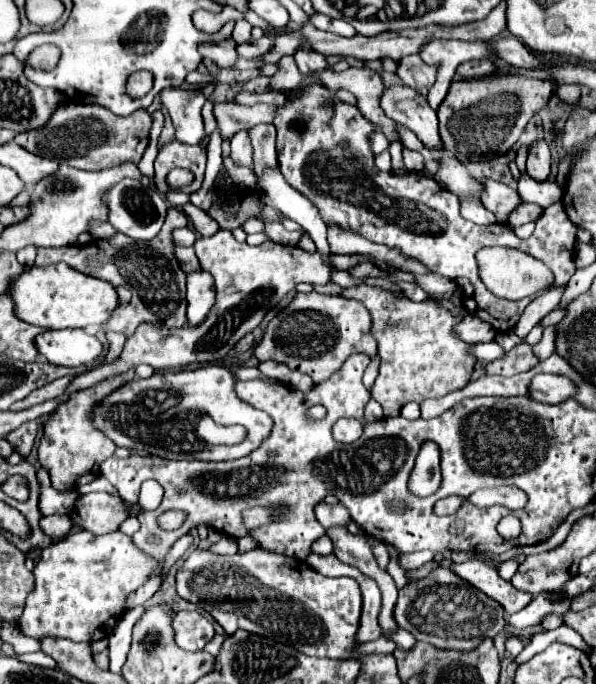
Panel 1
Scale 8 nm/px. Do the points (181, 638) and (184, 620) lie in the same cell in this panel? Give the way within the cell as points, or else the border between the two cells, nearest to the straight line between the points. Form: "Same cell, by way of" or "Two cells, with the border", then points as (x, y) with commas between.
Same cell, by way of (182, 629)

